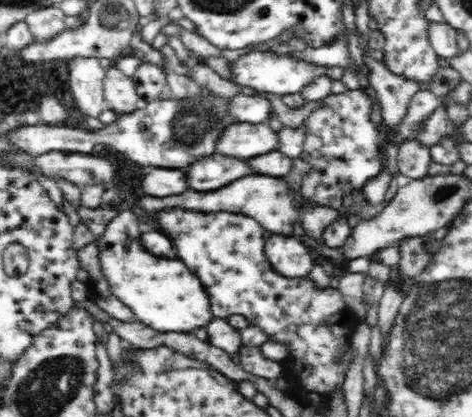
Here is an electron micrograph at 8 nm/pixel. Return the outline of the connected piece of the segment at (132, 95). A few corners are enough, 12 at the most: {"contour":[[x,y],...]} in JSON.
{"contour":[[116,65],[106,69],[105,106],[130,114],[142,106],[135,82]]}

